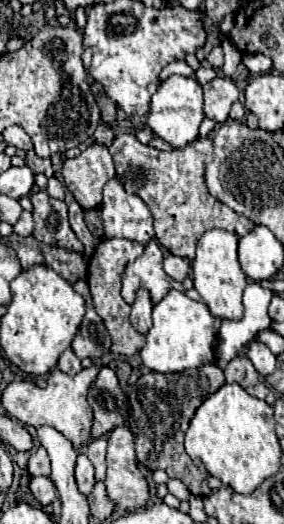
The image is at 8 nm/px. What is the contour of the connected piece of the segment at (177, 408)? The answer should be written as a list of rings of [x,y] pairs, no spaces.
[[[209,364],[201,368],[201,374],[197,370],[179,374],[159,374],[159,372],[143,374],[139,376],[137,384],[129,394],[131,404],[129,426],[131,432],[135,434],[137,460],[149,470],[161,468],[169,474],[169,478],[183,480],[191,490],[191,494],[195,496],[211,494],[211,488],[207,486],[209,474],[191,462],[191,458],[183,448],[183,436],[195,410],[203,404],[205,394],[215,394],[223,384],[225,384],[223,370],[217,364]]]

